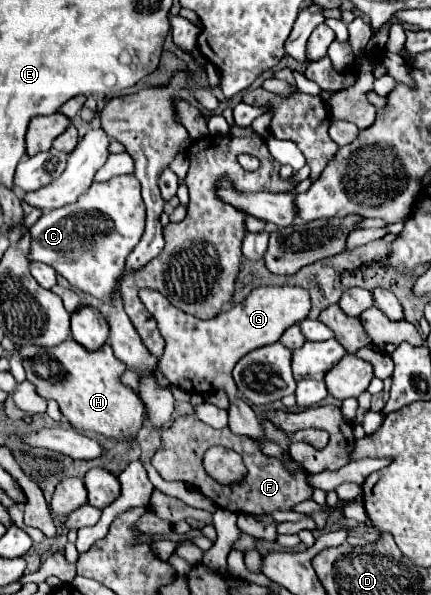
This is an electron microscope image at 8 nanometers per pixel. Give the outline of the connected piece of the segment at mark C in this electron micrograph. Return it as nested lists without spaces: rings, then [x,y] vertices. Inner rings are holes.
[[[120,175],[120,177],[112,177],[104,183],[92,183],[92,187],[78,199],[78,203],[42,213],[42,217],[30,229],[32,241],[30,241],[28,259],[42,261],[42,263],[54,267],[56,273],[60,273],[72,287],[108,301],[112,295],[112,289],[116,287],[116,277],[124,269],[126,257],[130,255],[130,251],[138,245],[138,241],[142,237],[144,221],[146,221],[146,207],[144,207],[142,195],[140,195],[140,183],[134,175]],[[86,217],[100,217],[106,223],[100,223],[100,227],[104,225],[102,229],[92,229],[88,225],[88,221],[84,221]]]

